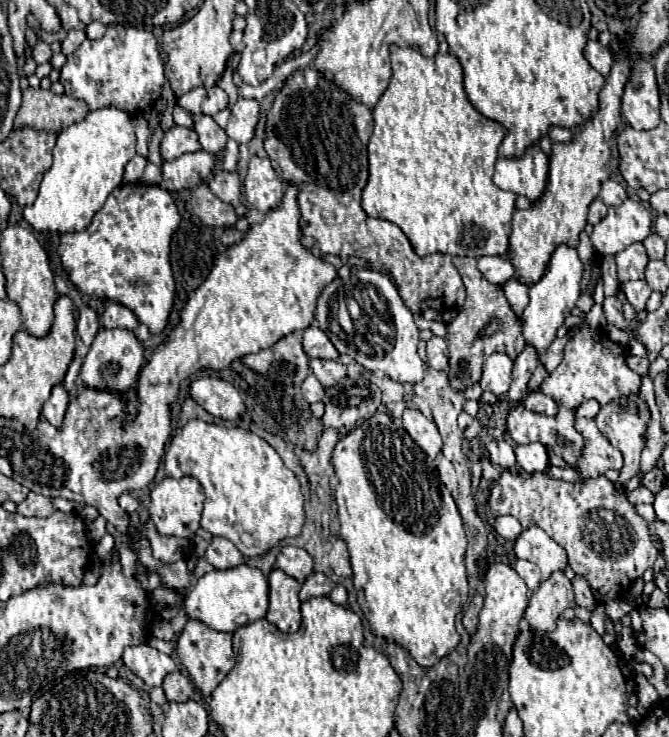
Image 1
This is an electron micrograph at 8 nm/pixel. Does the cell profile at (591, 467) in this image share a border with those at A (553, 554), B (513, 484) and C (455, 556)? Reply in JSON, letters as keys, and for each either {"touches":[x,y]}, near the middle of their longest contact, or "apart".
{"A":"apart","B":{"touches":[594,477]},"C":"apart"}

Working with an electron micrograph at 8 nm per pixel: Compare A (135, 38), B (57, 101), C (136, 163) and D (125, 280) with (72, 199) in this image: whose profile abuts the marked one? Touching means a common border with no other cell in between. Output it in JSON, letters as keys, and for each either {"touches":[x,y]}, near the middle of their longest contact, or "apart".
{"A":{"touches":[116,108]},"B":{"touches":[73,122]},"C":{"touches":[126,165]},"D":{"touches":[96,213]}}

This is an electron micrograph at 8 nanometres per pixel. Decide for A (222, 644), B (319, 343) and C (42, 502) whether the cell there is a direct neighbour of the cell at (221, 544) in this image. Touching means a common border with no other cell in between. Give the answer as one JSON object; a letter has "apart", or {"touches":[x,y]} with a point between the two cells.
{"A":"apart","B":"apart","C":"apart"}

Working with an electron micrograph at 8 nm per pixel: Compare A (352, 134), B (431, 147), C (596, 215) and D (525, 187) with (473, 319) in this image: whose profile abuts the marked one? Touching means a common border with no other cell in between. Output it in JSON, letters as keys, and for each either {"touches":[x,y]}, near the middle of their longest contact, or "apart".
{"A":{"touches":[462,282]},"B":{"touches":[463,256]},"C":"apart","D":"apart"}

